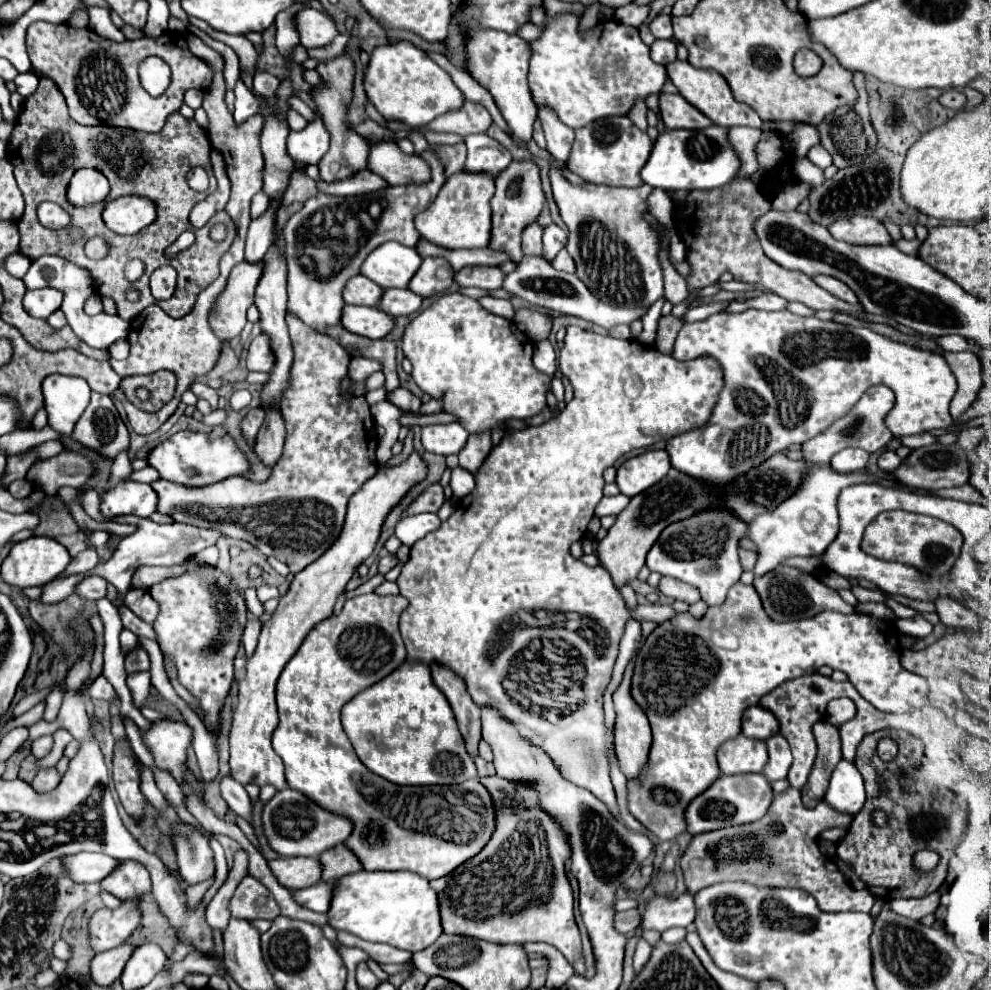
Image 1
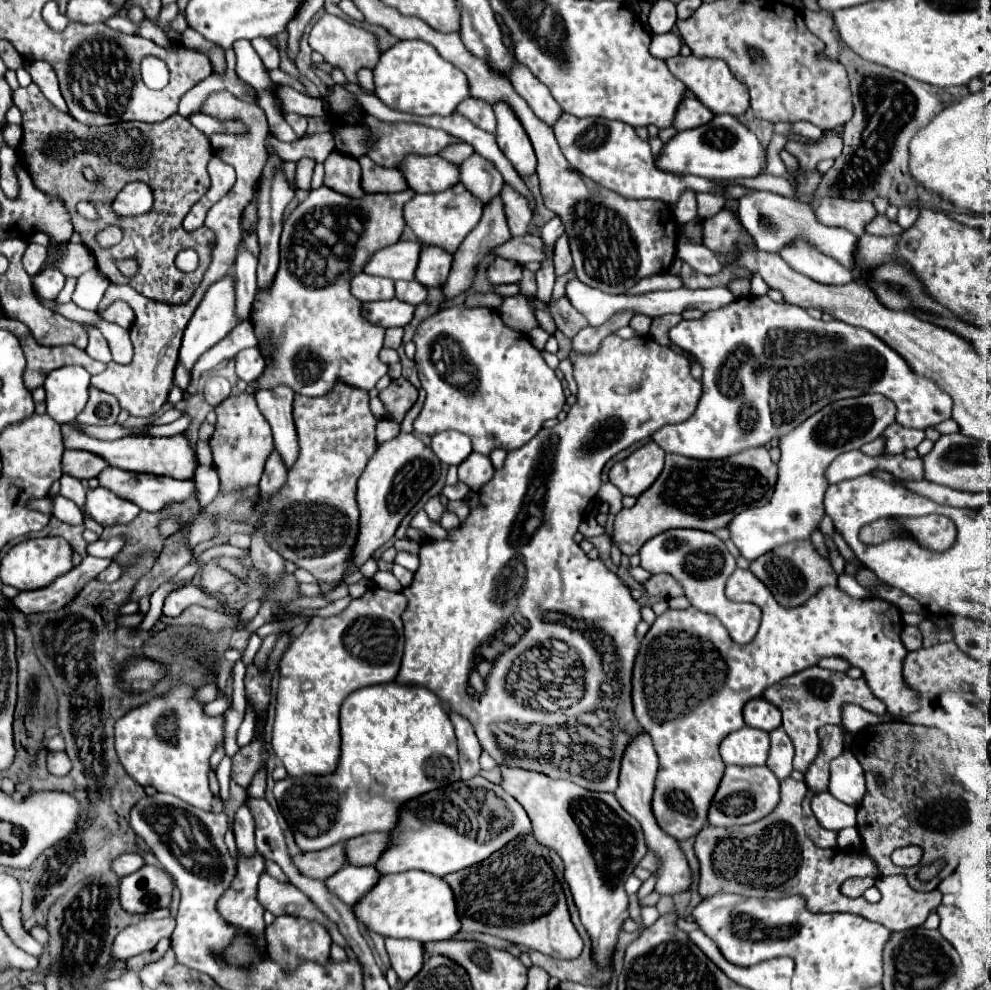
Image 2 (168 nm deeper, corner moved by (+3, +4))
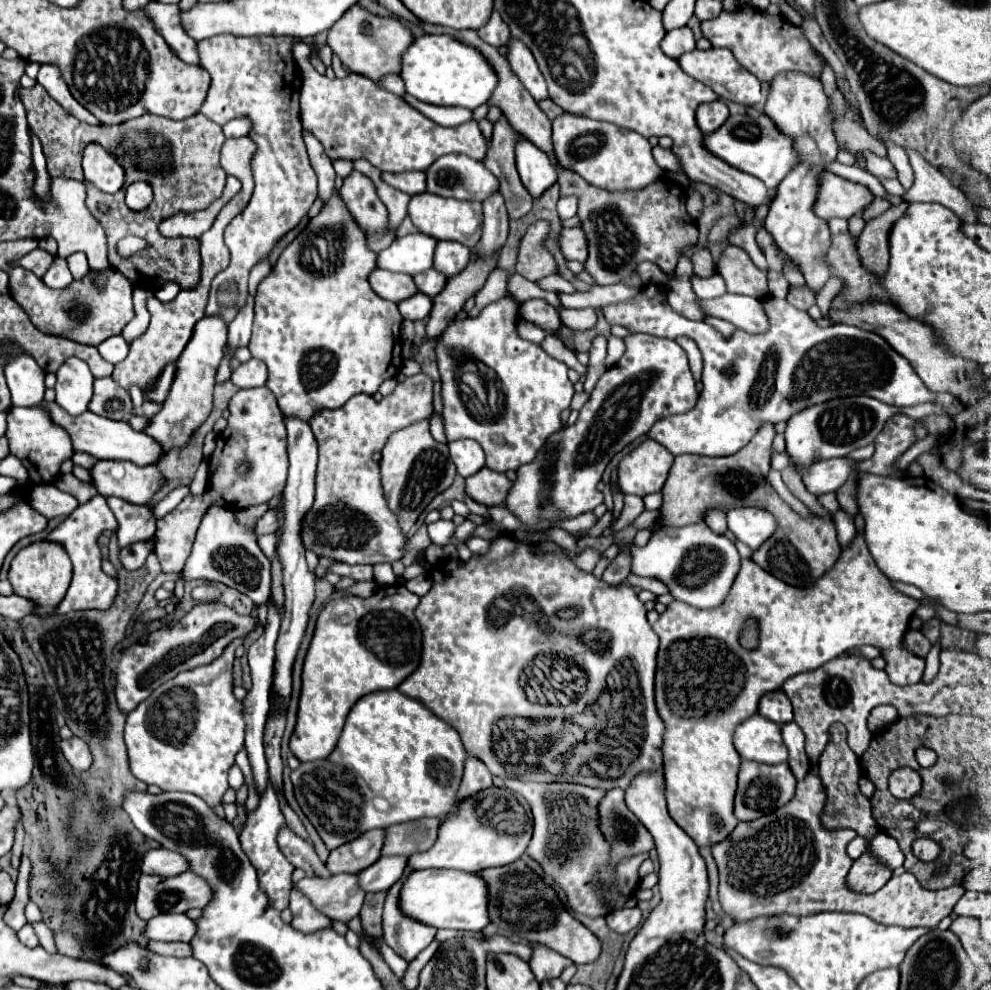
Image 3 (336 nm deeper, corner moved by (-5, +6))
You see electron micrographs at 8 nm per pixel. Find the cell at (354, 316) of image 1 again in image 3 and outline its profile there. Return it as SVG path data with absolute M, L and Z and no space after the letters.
M416 293L404 301L398 303L398 309L400 309L400 315L408 321L420 321L424 319L430 309L432 309L432 299L426 297L424 293Z

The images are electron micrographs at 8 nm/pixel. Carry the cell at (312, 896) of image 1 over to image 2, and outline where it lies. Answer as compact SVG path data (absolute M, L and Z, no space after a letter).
M346 865L336 875L332 875L332 879L326 879L326 883L328 887L332 887L332 893L340 901L354 907L380 881L380 877L382 873L374 865Z

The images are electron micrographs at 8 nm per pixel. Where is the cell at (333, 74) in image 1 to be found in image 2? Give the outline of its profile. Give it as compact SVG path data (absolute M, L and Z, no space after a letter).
M330 153L330 157L324 161L324 167L326 167L326 179L324 179L326 187L354 199L366 195L364 189L360 187L360 165L354 157Z

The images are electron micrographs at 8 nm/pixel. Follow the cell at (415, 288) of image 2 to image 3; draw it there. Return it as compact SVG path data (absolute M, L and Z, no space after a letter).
M428 269L424 273L414 275L414 281L416 281L418 291L428 297L436 297L446 285L446 277L442 273L438 273L436 269Z

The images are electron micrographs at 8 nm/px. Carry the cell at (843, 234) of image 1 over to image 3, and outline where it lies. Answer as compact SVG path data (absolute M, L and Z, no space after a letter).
M824 173L820 181L820 193L816 199L816 215L822 219L852 219L862 213L872 203L872 193L860 183L836 177L834 173Z

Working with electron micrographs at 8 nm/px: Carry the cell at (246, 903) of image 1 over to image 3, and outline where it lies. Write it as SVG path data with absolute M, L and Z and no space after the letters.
M332 875L330 879L320 877L304 877L292 883L294 889L300 889L304 897L308 897L316 911L324 913L332 921L348 923L360 913L364 891L358 887L356 875Z

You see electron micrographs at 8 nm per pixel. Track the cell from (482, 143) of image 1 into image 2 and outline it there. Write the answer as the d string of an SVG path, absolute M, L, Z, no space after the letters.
M474 153L468 161L460 165L460 177L462 177L462 185L472 195L476 195L484 205L488 205L498 195L504 183L498 169L478 153Z

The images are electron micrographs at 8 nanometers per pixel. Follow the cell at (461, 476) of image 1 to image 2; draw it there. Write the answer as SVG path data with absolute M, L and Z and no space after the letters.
M458 483L456 487L444 487L444 491L442 491L442 495L444 497L448 497L448 499L464 499L466 495L470 493L470 489L468 489L468 485L464 485L464 483Z

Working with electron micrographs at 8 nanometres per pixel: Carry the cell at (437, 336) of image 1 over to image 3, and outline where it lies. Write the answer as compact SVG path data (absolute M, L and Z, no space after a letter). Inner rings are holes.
M500 299L492 305L486 305L476 317L450 321L444 333L436 337L446 439L476 439L486 453L486 465L502 473L508 469L516 471L520 465L534 459L546 437L562 427L560 413L570 407L570 399L574 395L572 381L568 379L568 367L562 361L550 357L540 345L518 337L516 313L518 307L514 301ZM462 359L482 361L498 375L502 393L506 395L506 405L502 411L492 415L492 419L478 421L464 407L454 379L454 371Z

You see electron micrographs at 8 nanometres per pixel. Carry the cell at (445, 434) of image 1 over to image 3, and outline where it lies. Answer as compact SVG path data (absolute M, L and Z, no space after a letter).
M460 439L448 443L450 457L462 477L470 477L484 467L484 451L472 439Z

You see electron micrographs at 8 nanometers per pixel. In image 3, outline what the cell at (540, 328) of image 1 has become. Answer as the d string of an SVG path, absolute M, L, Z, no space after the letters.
M580 227L574 229L562 229L560 237L558 237L558 247L562 251L562 255L568 261L578 261L584 263L588 257L588 247L586 247L586 237L584 231Z

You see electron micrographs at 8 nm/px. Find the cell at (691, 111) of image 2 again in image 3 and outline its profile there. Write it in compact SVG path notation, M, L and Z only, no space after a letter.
M720 99L712 103L702 103L696 111L696 123L704 135L716 131L726 119L728 119L728 107Z

